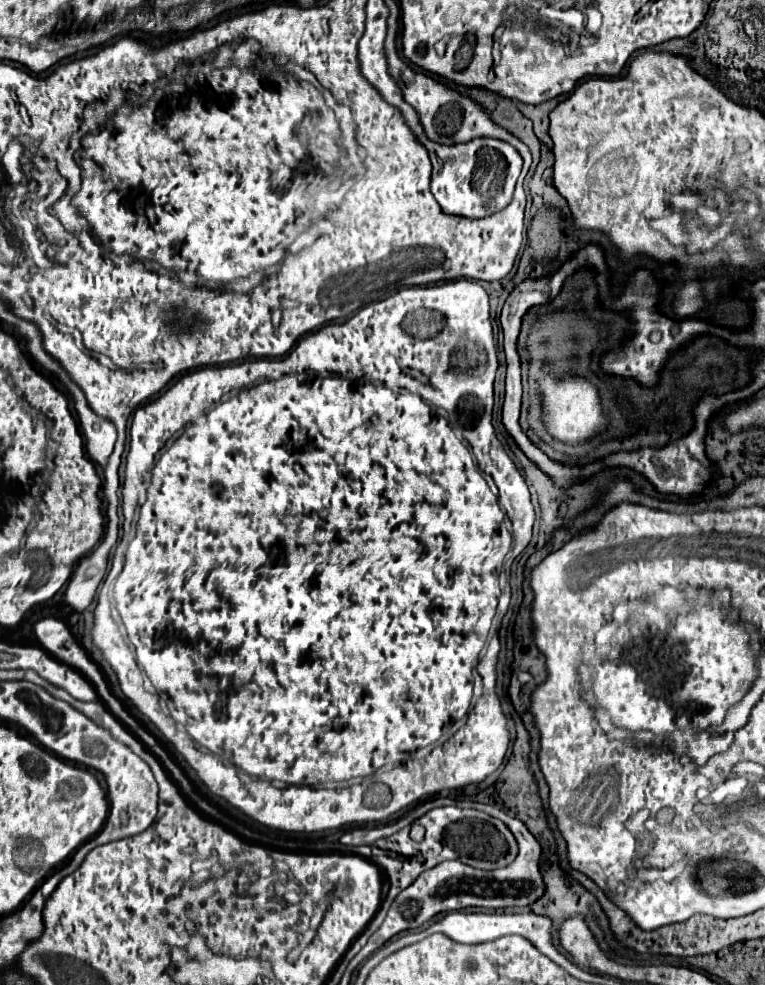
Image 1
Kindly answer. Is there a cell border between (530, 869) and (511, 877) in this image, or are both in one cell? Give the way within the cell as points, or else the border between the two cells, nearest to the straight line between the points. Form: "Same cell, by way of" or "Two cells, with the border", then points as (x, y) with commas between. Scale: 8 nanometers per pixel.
Same cell, by way of (520, 874)

